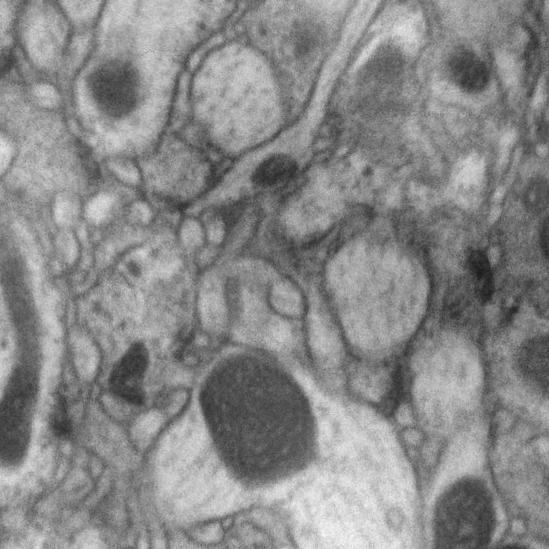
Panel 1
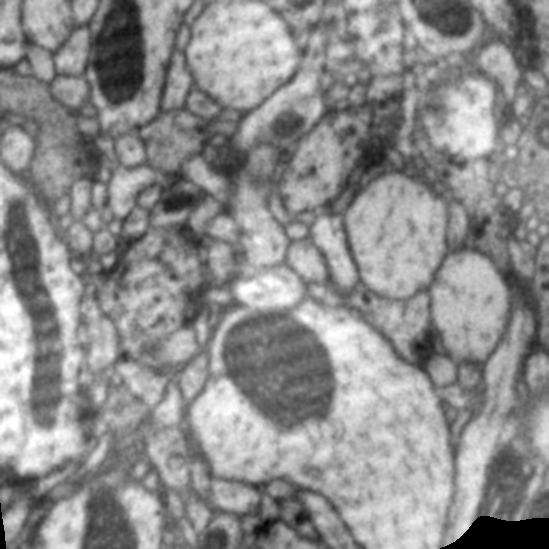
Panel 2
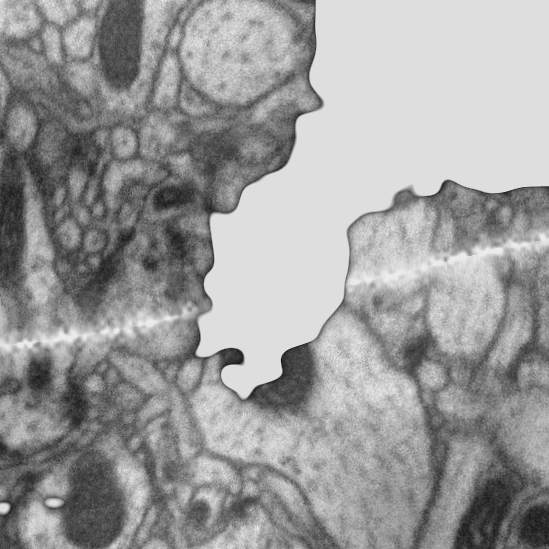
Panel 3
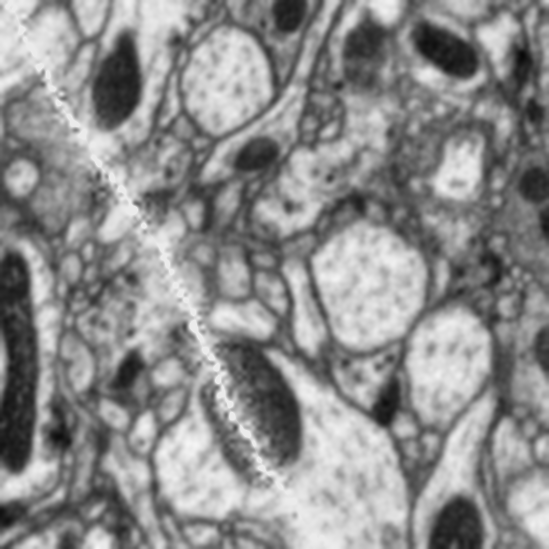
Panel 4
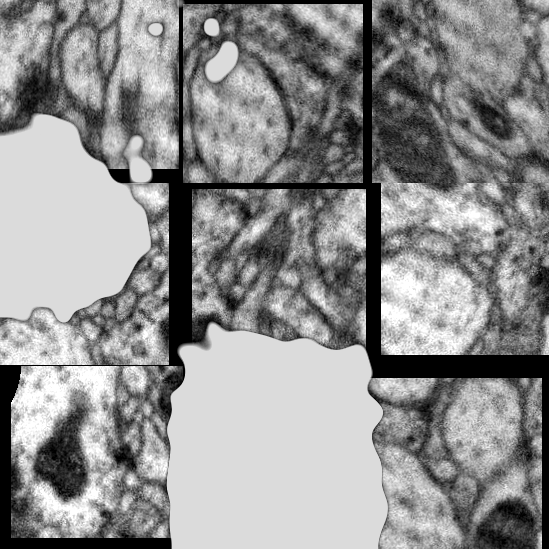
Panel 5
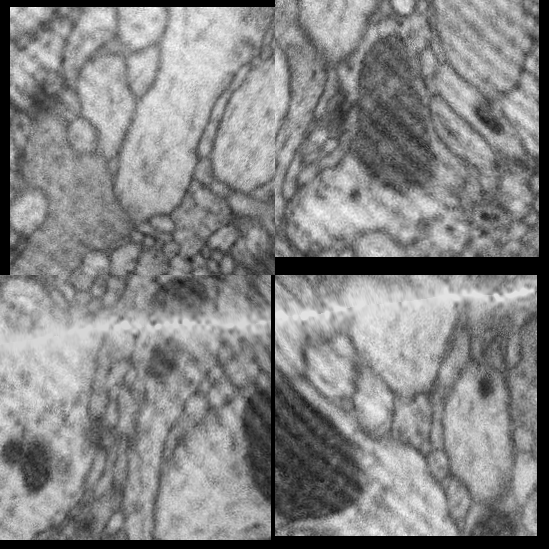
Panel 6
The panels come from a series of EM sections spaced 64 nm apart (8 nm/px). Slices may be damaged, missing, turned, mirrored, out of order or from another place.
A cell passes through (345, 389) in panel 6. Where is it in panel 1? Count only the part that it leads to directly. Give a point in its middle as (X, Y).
(279, 336)

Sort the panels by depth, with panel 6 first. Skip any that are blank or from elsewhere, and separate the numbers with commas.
6, 5, 1, 4, 2, 3

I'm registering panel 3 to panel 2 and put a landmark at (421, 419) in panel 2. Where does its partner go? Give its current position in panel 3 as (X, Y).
(404, 424)

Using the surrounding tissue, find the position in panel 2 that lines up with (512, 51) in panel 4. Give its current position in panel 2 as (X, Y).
(505, 9)

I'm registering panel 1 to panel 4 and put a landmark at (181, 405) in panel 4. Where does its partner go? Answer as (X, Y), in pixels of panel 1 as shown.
(183, 405)

